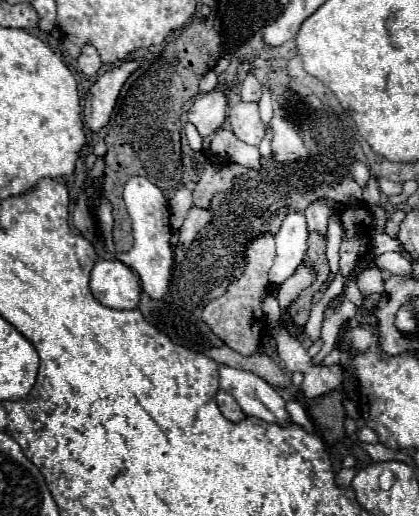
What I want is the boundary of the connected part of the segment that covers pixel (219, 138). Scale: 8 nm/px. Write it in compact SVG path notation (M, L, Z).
M217 129L213 139L211 139L211 153L219 155L221 159L227 161L235 161L239 165L245 167L253 167L253 169L263 169L261 165L261 155L257 147L251 147L243 141L239 141L231 131L227 129Z

